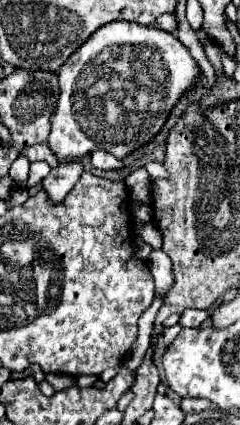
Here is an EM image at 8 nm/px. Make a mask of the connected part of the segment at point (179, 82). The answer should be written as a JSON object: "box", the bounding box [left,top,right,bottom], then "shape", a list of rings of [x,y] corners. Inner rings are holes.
{"box":[47,20,201,162],"shape":[[[117,20],[117,24],[109,24],[105,28],[99,28],[85,42],[85,46],[81,46],[77,52],[73,52],[73,56],[69,56],[69,60],[61,66],[57,76],[59,76],[59,100],[51,116],[51,132],[47,138],[47,146],[51,148],[51,152],[55,154],[59,162],[83,158],[95,150],[105,150],[119,160],[133,154],[137,148],[151,142],[161,132],[175,104],[201,82],[199,64],[193,60],[189,50],[175,38],[175,34],[159,30],[159,28],[141,28],[139,24],[125,24],[123,20]],[[121,72],[129,72],[129,80],[135,78],[135,84],[139,90],[139,102],[129,98],[129,112],[125,112],[123,104],[119,102],[103,104],[101,96],[105,94],[91,92],[91,86],[97,80],[107,78],[107,74],[121,74]]]}

